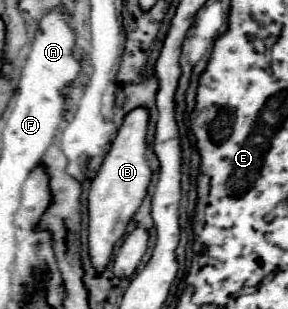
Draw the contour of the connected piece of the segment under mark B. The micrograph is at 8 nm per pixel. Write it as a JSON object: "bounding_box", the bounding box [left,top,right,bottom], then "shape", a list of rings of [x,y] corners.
{"bounding_box":[88,106,152,272],"shape":[[[140,106],[130,110],[124,116],[124,122],[110,144],[110,152],[106,154],[102,168],[98,170],[96,178],[90,184],[88,194],[88,248],[92,256],[92,264],[102,272],[112,256],[114,244],[126,234],[126,226],[132,220],[132,216],[138,212],[150,178],[152,170],[146,160],[146,132],[148,132],[148,108]]]}

